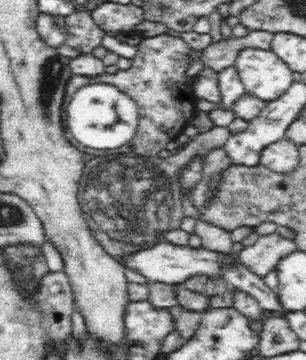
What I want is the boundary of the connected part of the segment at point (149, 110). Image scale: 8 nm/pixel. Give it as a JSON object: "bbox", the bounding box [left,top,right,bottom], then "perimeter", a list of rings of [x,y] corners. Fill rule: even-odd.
{"bbox":[63,33,198,157],"perimeter":[[[166,33],[152,38],[141,37],[141,41],[136,45],[139,55],[133,59],[131,68],[127,70],[92,77],[72,75],[66,84],[63,104],[69,104],[73,94],[79,88],[83,88],[82,86],[95,83],[116,86],[137,104],[140,111],[140,116],[137,118],[137,132],[133,140],[127,142],[126,150],[134,156],[152,157],[165,149],[168,142],[177,139],[196,115],[198,99],[193,93],[191,80],[188,81],[185,74],[195,60],[190,58],[190,52],[193,49],[187,45],[185,40]]]}

